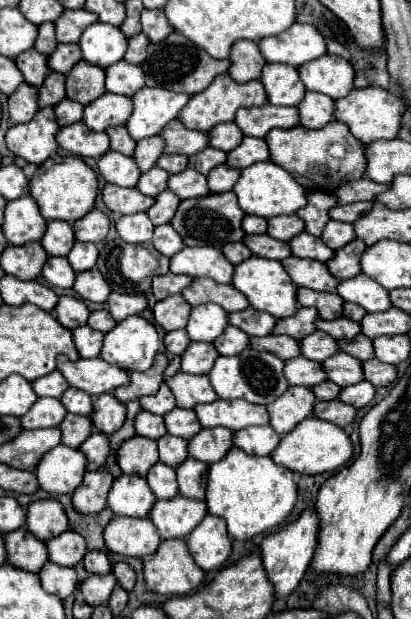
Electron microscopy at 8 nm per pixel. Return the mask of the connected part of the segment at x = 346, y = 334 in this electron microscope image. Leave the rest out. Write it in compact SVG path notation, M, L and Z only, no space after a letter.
M340 317L336 321L322 321L322 319L316 319L316 329L332 335L334 339L352 339L360 333L360 325L346 319L346 317Z

